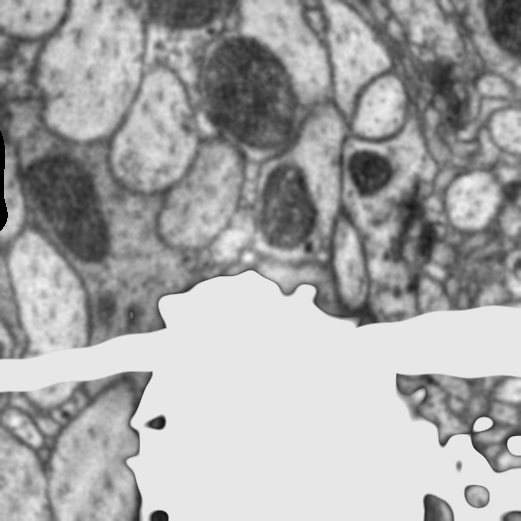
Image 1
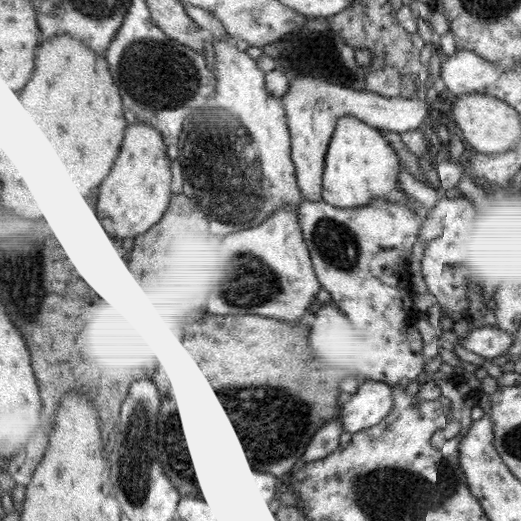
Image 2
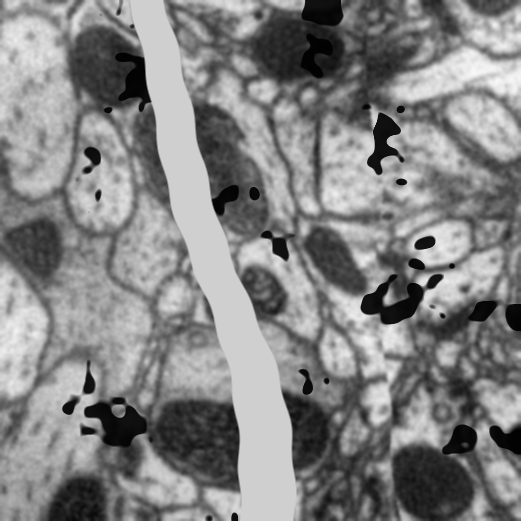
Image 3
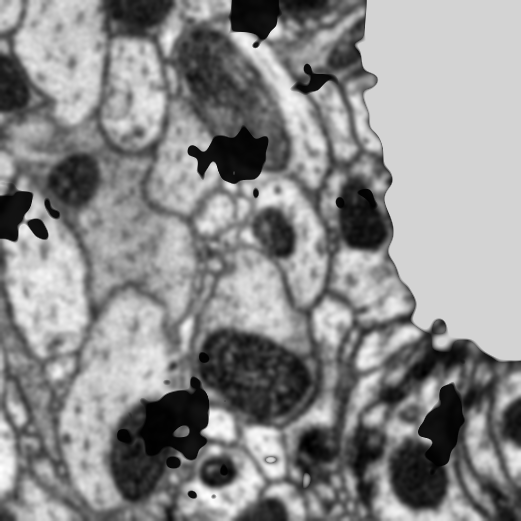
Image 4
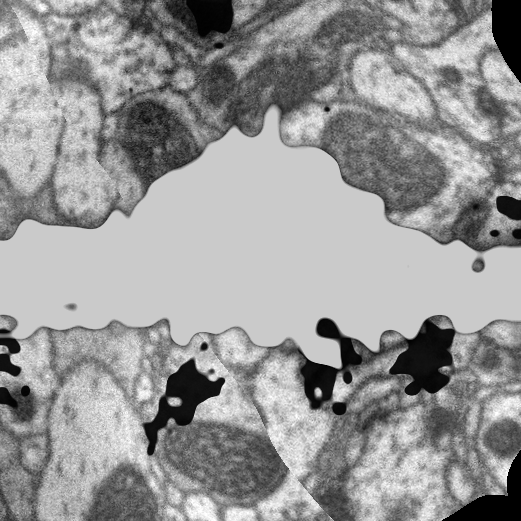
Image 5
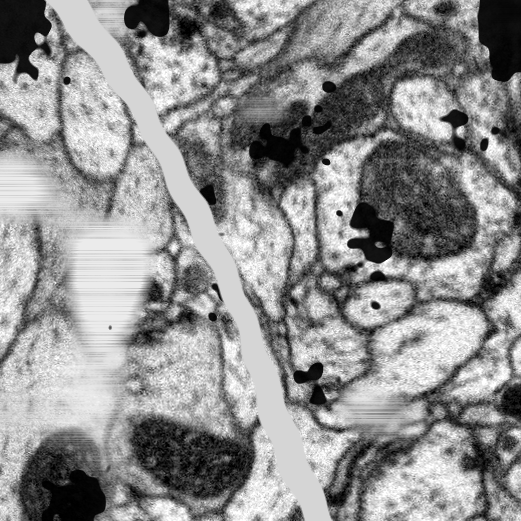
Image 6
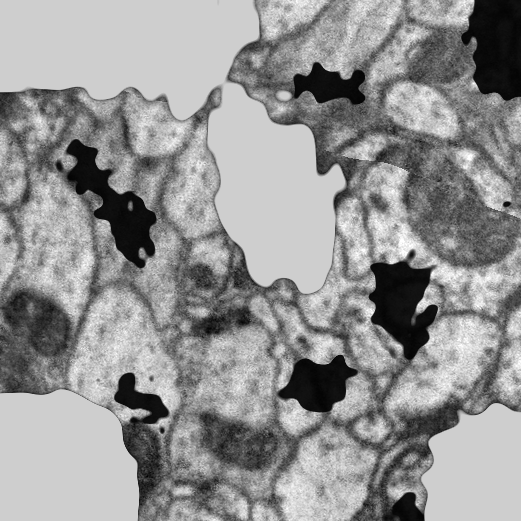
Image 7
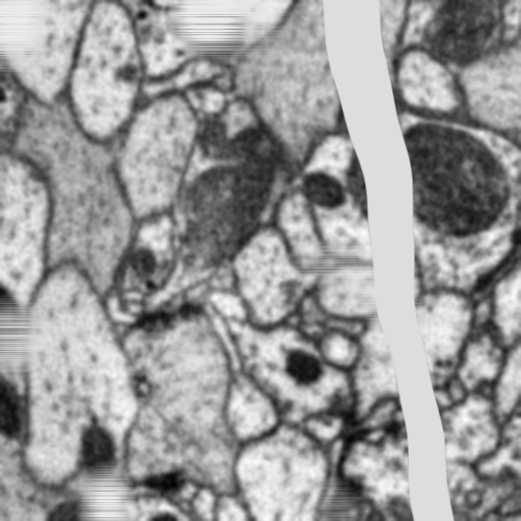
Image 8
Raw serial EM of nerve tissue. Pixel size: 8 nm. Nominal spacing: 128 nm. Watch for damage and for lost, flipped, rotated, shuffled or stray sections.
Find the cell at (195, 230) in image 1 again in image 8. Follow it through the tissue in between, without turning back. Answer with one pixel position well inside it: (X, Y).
(159, 143)

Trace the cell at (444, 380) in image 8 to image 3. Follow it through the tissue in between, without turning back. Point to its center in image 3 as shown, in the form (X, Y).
(448, 295)

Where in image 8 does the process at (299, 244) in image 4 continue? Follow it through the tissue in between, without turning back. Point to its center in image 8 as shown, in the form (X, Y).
(251, 413)

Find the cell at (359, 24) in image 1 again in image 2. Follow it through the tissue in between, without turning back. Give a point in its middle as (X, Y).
(315, 110)

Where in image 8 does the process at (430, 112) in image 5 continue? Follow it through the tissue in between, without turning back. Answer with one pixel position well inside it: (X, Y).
(423, 81)

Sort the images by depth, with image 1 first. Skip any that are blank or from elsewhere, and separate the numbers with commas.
1, 2, 3, 4, 5, 6, 7, 8

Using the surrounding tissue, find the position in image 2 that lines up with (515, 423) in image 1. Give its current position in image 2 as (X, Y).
(508, 372)

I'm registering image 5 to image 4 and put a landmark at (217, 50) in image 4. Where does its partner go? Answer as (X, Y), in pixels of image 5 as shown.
(149, 110)

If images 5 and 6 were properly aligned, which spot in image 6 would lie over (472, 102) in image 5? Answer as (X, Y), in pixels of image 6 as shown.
(511, 139)

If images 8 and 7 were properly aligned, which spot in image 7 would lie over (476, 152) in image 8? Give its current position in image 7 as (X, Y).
(455, 174)

